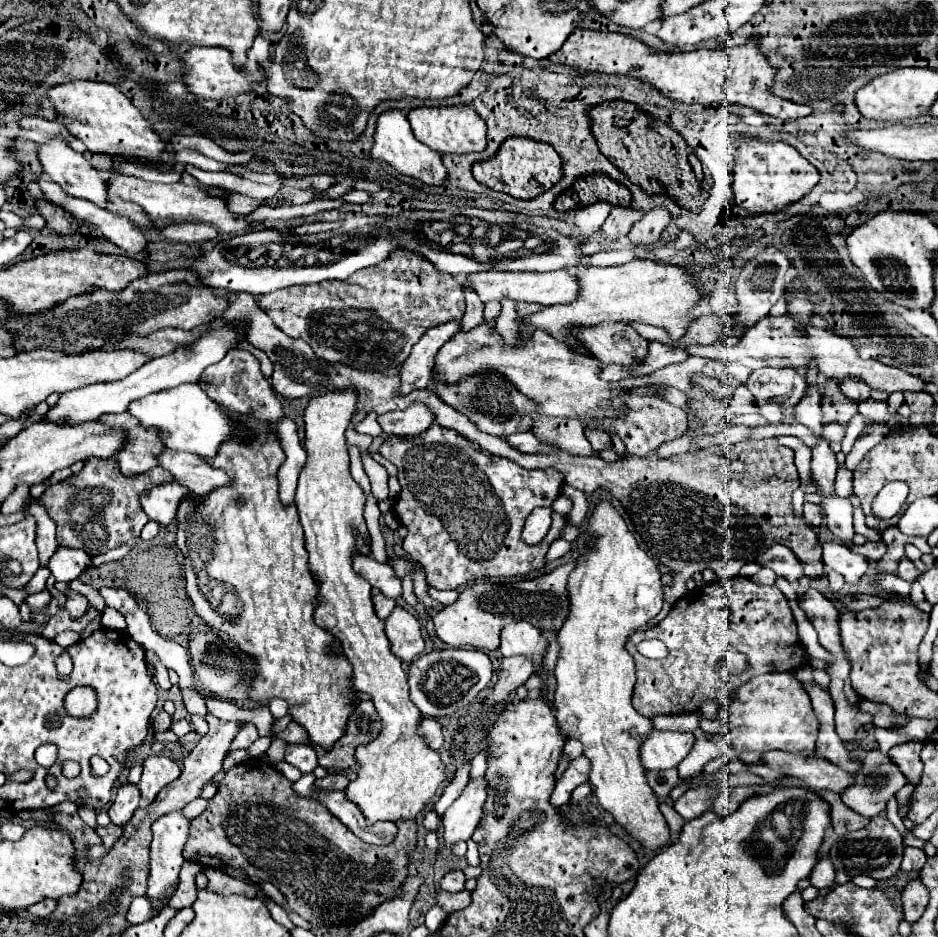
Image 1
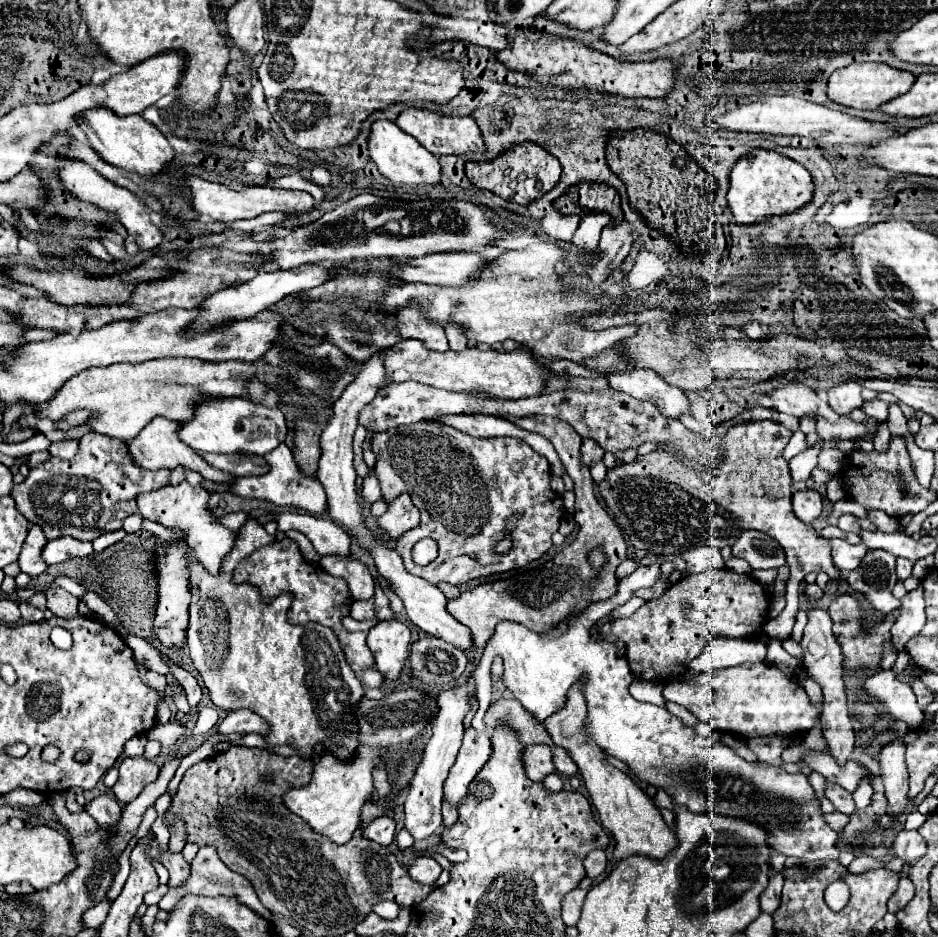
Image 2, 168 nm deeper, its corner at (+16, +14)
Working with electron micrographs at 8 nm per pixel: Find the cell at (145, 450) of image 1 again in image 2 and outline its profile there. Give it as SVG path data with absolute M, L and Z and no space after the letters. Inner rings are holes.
M154 418L146 428L142 428L142 432L128 444L128 450L134 456L136 464L148 470L158 470L158 468L174 470L176 466L182 466L182 468L196 470L198 474L202 474L204 480L210 480L210 482L232 482L236 478L230 472L220 472L218 468L208 466L206 460L202 460L202 456L196 450L188 448L180 438L176 438L176 428L180 428L180 424L168 418Z

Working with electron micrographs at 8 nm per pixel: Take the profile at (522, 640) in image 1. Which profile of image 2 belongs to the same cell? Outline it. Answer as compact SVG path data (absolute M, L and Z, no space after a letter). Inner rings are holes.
M658 556L658 560L654 564L636 568L634 574L620 580L620 588L614 598L590 604L572 624L568 624L566 632L562 632L558 636L550 636L544 640L542 636L530 632L528 628L524 628L520 624L500 622L496 626L496 632L490 638L484 654L488 654L488 650L496 650L496 654L500 654L504 658L504 674L502 674L504 686L514 694L516 700L520 700L524 710L528 710L532 716L536 716L536 720L540 724L548 716L552 716L552 714L560 712L560 708L564 708L564 704L568 700L566 696L568 696L568 690L572 684L584 682L582 692L584 692L586 706L588 706L588 714L584 720L584 734L590 736L598 744L598 748L602 748L604 754L610 754L610 756L622 760L624 764L628 764L628 768L634 772L634 776L638 780L648 782L656 788L662 788L676 806L686 806L694 814L730 816L730 818L754 822L768 832L768 844L772 844L774 850L778 850L784 856L800 858L804 864L820 864L820 862L834 860L836 858L836 850L834 850L836 832L824 822L824 814L820 810L820 798L816 796L814 788L810 786L806 774L802 774L802 772L790 774L782 768L764 766L764 778L762 778L760 766L746 762L732 748L722 744L720 740L698 736L694 732L694 728L682 724L680 718L672 716L662 706L634 700L628 694L628 686L634 676L628 668L626 658L618 656L616 642L592 638L594 622L608 616L608 612L612 612L616 606L628 602L630 596L638 588L648 588L648 586L656 584L658 576L660 576L660 564L666 560L670 560L670 556Z

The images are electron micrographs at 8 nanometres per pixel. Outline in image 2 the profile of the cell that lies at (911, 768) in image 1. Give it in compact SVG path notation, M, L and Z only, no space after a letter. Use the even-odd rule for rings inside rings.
M892 742L880 754L880 770L884 794L888 798L890 814L904 814L908 810L908 770L904 764L904 744Z

